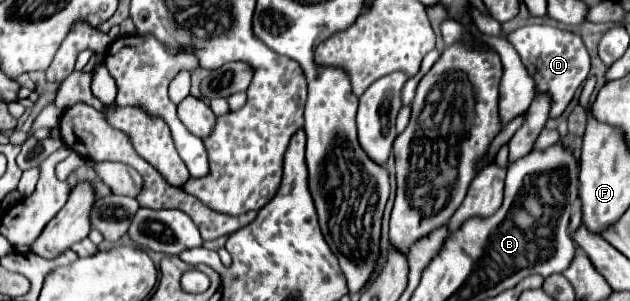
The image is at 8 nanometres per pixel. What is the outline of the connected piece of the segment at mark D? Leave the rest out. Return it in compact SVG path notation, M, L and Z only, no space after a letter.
M523 26L511 34L507 34L507 40L517 48L525 68L529 70L531 78L535 80L537 84L537 92L549 92L553 102L551 102L551 114L549 116L559 116L567 104L571 102L575 90L585 82L587 74L589 74L589 54L581 42L581 38L577 34L571 34L571 32L565 32L565 30L559 30L559 28L553 28L553 26Z

